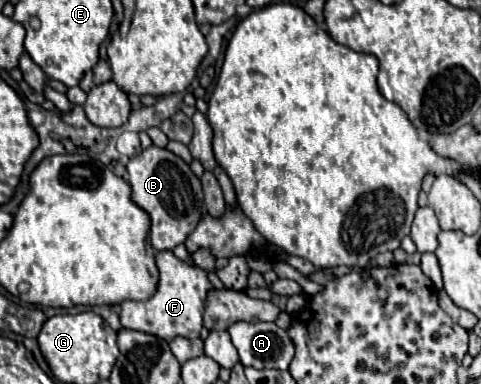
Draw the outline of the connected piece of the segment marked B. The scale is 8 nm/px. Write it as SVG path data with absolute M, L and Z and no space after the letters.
M149 146L147 150L141 150L139 154L135 154L129 164L127 164L127 172L129 172L129 182L133 188L133 202L137 206L141 206L149 216L151 216L151 244L155 250L173 250L177 244L183 244L185 238L195 230L195 226L201 220L201 208L203 208L203 190L201 190L201 182L199 178L191 172L189 164L175 156L173 152L169 152L167 148L159 148L159 146Z

